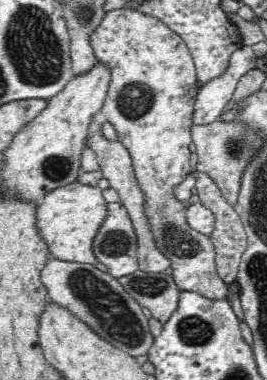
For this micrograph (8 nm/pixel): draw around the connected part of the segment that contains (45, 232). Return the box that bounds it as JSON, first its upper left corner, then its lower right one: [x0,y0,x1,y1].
[35,181,106,266]

